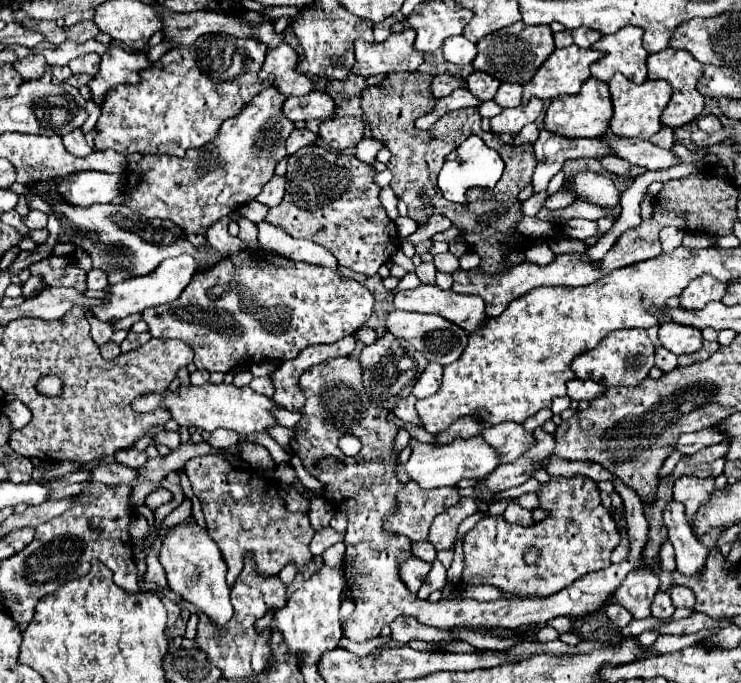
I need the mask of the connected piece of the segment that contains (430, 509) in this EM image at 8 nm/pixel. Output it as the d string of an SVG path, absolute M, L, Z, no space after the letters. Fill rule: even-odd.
M410 481L398 491L398 495L396 495L396 511L386 515L384 529L388 533L392 533L392 535L406 535L410 541L424 541L428 537L428 529L430 529L434 517L440 515L442 511L450 509L458 501L460 501L458 487L446 487L446 489L442 487L442 489L424 491L422 487L418 487L418 483Z

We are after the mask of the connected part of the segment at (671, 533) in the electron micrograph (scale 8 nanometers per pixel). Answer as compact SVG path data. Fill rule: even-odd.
M672 499L666 505L664 523L668 527L668 541L676 549L678 573L686 577L698 577L706 565L708 549L694 537L690 523L684 519L682 503Z

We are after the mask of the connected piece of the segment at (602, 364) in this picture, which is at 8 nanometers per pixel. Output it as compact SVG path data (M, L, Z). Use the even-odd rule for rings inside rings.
M618 329L608 333L594 349L578 355L570 369L578 379L592 379L604 387L638 385L654 367L654 345L644 329Z

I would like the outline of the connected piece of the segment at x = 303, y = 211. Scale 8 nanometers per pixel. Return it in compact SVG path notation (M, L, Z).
M320 145L302 147L294 155L288 155L286 179L290 181L286 185L284 201L278 207L272 207L264 221L284 229L292 237L322 245L336 257L340 267L348 267L362 275L376 275L378 267L384 265L396 249L400 249L400 239L394 221L386 215L378 199L380 187L374 183L374 175L376 171L370 165L358 161L354 155L332 153Z

